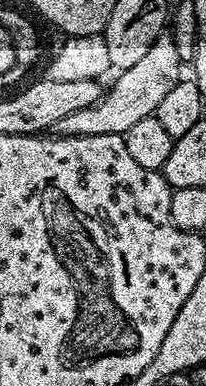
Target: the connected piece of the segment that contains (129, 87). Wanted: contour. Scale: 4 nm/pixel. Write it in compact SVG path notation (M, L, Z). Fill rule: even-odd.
M163 32L155 40L152 48L132 68L121 71L111 86L103 93L102 99L92 108L74 112L57 121L52 127L57 137L74 137L76 135L125 135L137 121L151 117L160 108L160 100L171 88L183 81L184 64L180 60L180 52L176 52L176 40L172 40L169 32Z

